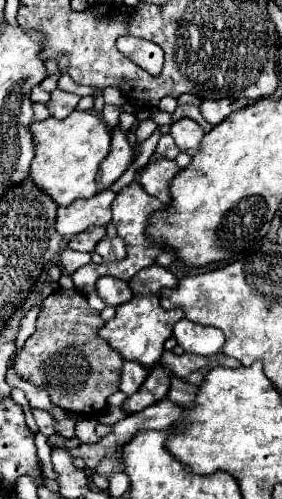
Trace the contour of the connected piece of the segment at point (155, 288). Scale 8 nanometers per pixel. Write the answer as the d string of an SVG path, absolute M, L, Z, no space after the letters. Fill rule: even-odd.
M150 266L138 272L134 280L130 280L130 288L134 292L132 300L116 308L116 318L106 322L106 326L100 330L100 336L112 344L116 352L124 360L132 360L142 364L144 368L152 368L160 362L160 356L164 352L164 342L172 336L172 328L178 320L184 318L182 310L164 310L160 306L160 294L164 288L176 288L178 280L172 272L168 272L162 266Z

